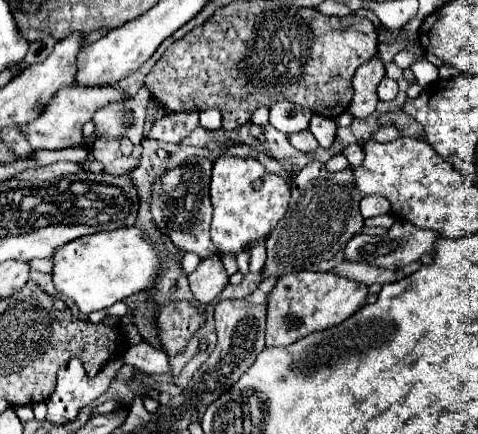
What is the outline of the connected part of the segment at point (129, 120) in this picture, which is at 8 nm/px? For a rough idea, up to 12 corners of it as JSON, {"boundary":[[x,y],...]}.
{"boundary":[[144,85],[124,105],[92,117],[98,137],[128,137],[140,145],[146,103]]}

